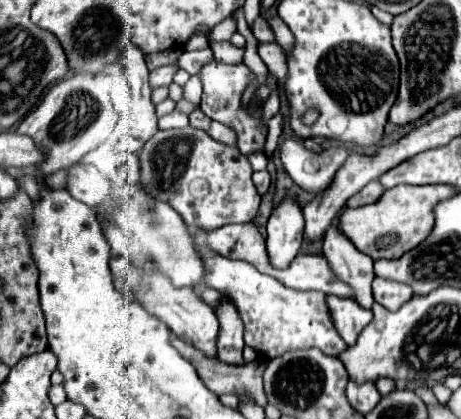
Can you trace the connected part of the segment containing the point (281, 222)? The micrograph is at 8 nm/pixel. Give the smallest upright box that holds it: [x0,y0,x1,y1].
[267,198,303,268]

